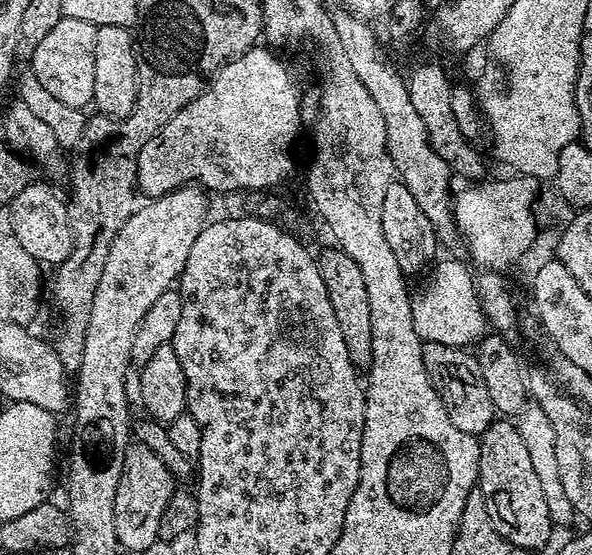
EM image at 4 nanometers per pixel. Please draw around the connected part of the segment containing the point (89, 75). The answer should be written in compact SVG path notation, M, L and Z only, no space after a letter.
M61 17L57 24L40 41L35 54L31 59L33 75L55 96L55 100L63 100L63 104L71 104L71 108L85 108L93 101L95 92L95 32L98 26L87 20L75 20L74 18Z

